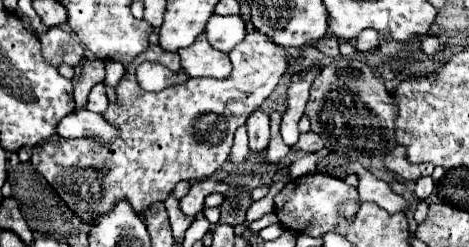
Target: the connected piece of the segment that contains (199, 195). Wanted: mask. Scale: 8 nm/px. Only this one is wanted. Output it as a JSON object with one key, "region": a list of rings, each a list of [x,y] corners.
{"region":[[[210,178],[210,180],[200,180],[200,182],[194,182],[190,192],[180,200],[180,208],[186,216],[196,216],[198,212],[204,210],[204,200],[206,196],[214,194],[214,192],[220,192],[224,196],[230,196],[230,186],[216,180],[216,178]]]}

